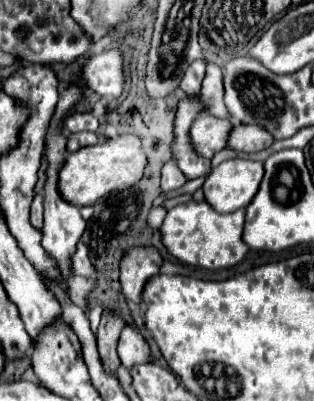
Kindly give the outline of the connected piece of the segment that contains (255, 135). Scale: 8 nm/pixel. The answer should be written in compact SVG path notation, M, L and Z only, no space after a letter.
M240 124L232 130L228 146L242 152L262 152L272 144L274 144L274 136L266 128L258 124L248 124L248 126Z

